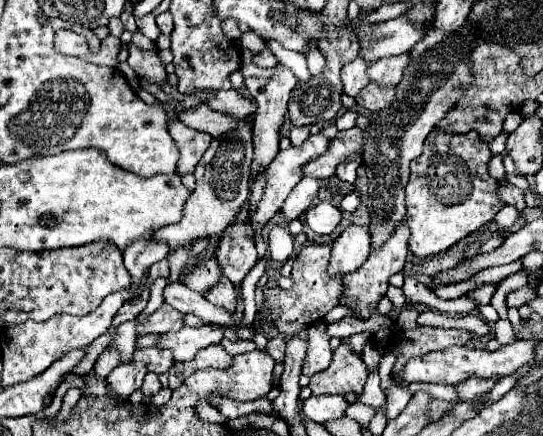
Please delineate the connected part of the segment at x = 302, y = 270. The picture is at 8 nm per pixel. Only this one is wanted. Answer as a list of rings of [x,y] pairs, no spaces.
[[[307,245],[301,249],[301,253],[297,255],[295,263],[293,263],[293,285],[291,289],[283,291],[279,287],[267,287],[263,291],[263,307],[257,311],[257,317],[263,321],[267,319],[267,323],[271,323],[281,335],[297,335],[301,331],[305,331],[311,323],[323,319],[333,307],[339,305],[341,299],[341,277],[329,277],[327,273],[327,263],[331,257],[331,247],[329,245]]]

